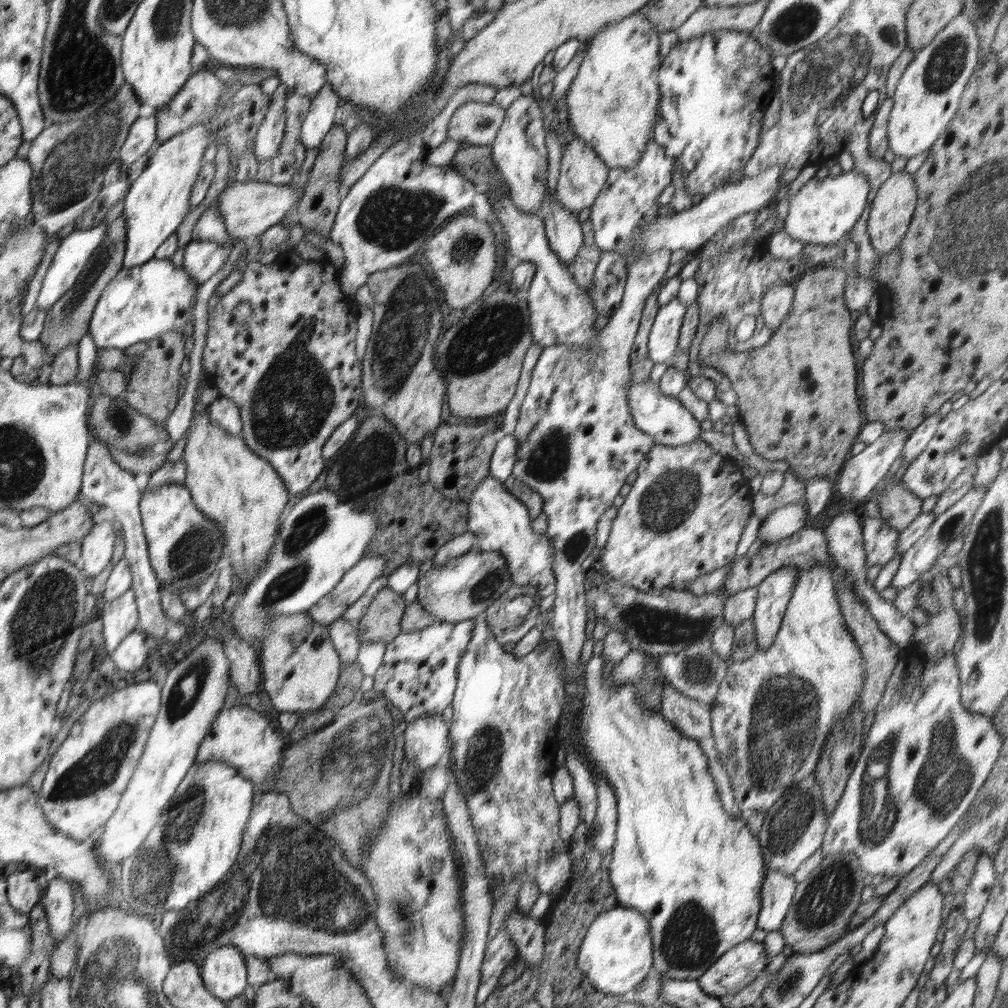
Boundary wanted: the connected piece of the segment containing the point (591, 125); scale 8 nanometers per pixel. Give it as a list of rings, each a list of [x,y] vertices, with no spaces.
[[[637,10],[620,20],[599,30],[586,41],[587,53],[582,59],[578,74],[573,78],[566,96],[564,119],[572,126],[573,134],[586,146],[597,152],[598,157],[612,169],[630,169],[636,165],[652,135],[656,110],[659,106],[658,73],[663,57],[658,52],[660,32]]]

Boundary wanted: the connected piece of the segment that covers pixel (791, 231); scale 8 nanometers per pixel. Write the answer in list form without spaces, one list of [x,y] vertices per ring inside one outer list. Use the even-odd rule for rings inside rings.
[[[854,170],[824,180],[812,178],[789,200],[789,211],[783,232],[806,244],[834,245],[849,239],[852,228],[866,208],[869,193],[868,180]]]

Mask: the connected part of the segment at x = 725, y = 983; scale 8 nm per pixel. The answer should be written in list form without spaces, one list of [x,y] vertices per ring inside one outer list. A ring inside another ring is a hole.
[[[748,939],[726,951],[697,981],[704,993],[721,998],[746,987],[767,965],[764,943]]]

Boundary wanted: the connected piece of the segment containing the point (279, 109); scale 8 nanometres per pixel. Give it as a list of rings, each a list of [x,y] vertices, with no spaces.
[[[283,84],[278,85],[272,94],[270,107],[266,111],[264,121],[258,127],[253,144],[255,158],[258,162],[272,159],[282,144],[284,130],[286,130],[286,100],[288,97],[290,95],[288,95],[288,90]]]

